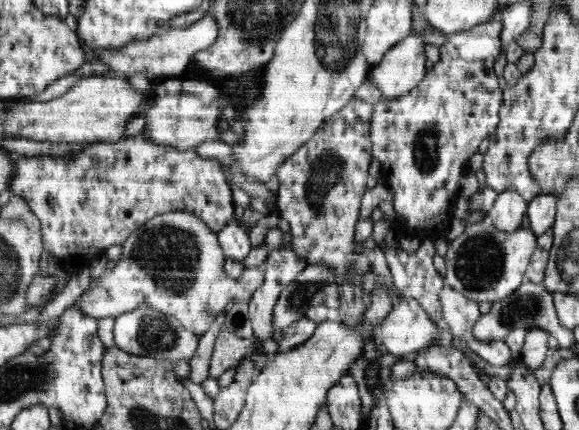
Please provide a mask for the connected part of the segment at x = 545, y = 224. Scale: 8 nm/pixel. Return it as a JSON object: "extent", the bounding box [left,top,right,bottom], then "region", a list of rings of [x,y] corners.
{"extent":[527,193,557,237],"region":[[[550,193],[539,194],[528,202],[527,219],[536,237],[541,237],[545,231],[552,228],[556,218],[556,209],[557,197]]]}

